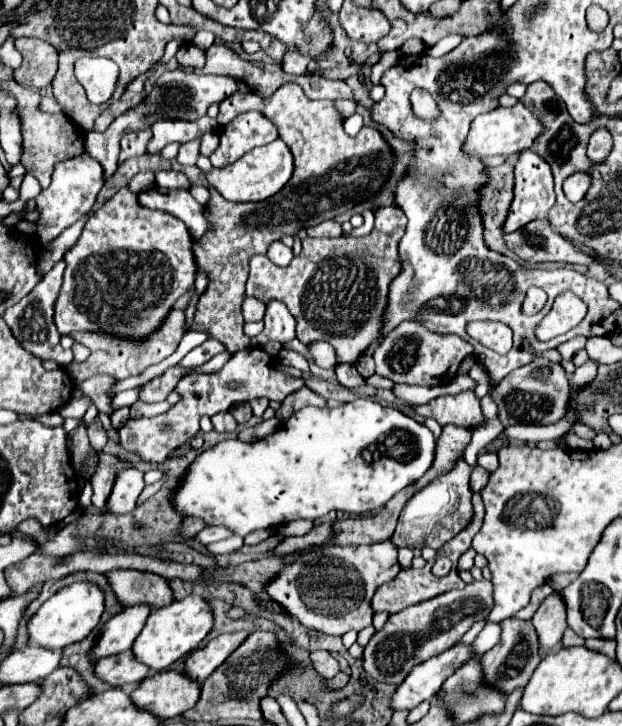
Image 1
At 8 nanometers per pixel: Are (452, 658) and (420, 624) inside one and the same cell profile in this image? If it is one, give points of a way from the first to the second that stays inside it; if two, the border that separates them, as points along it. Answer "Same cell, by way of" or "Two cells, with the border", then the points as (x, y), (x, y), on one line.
Two cells, with the border (396, 686), (399, 686), (405, 680), (405, 677), (409, 675), (413, 667), (428, 661), (431, 657), (444, 653), (447, 649), (457, 644)

